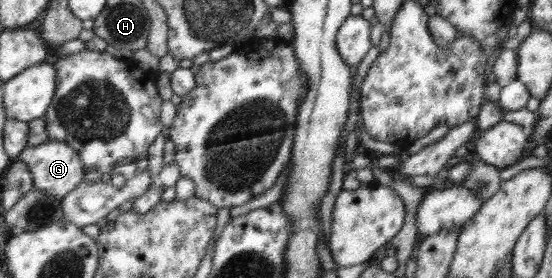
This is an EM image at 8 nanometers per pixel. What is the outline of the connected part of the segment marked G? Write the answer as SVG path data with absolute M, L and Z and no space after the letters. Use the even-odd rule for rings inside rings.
M47 140L43 144L35 146L35 148L26 147L16 159L27 164L27 169L33 175L33 188L35 190L47 191L59 200L73 191L73 188L85 176L80 154L71 146L59 140Z

